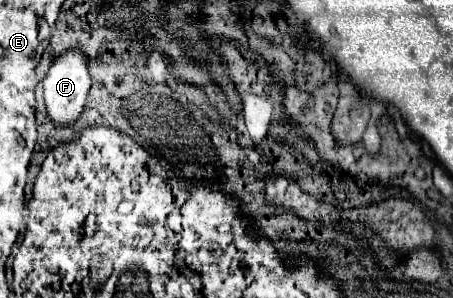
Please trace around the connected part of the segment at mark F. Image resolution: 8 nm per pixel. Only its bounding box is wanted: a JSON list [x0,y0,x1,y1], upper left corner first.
[43,50,91,128]

